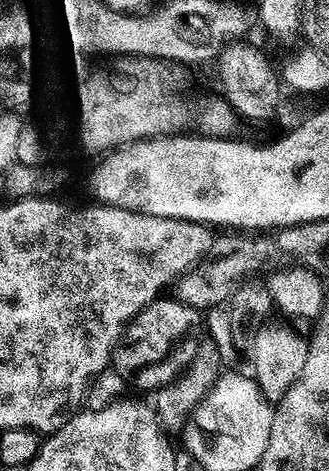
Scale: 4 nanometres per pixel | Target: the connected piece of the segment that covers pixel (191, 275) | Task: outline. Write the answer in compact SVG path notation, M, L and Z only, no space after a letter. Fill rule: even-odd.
M224 233L215 238L216 256L207 258L192 267L177 280L175 298L201 311L222 304L233 294L236 286L243 282L252 272L262 270L279 252L279 244L270 237L243 235L240 233Z

